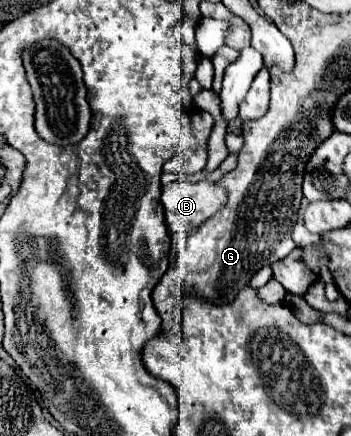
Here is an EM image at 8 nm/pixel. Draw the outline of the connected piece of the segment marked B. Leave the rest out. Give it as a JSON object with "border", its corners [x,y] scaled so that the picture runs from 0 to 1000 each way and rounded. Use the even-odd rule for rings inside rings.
{"border":[[[496,415],[462,433],[473,516],[490,534],[553,530],[644,466],[644,433],[604,415]]]}

